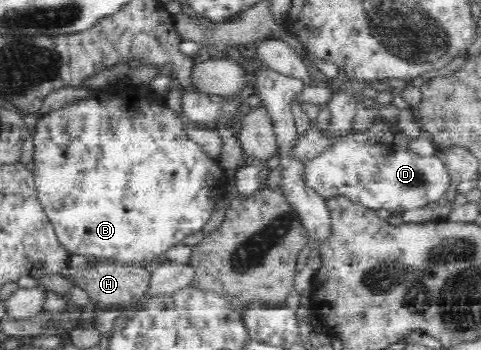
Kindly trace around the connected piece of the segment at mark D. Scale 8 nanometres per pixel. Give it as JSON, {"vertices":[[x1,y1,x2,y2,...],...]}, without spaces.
{"vertices":[[379,115,367,132,357,132,334,140,319,156,306,162,303,177,307,186,324,199,343,196,352,203,379,210,411,210,436,203,452,180,440,154,423,158,409,151,409,136]]}

